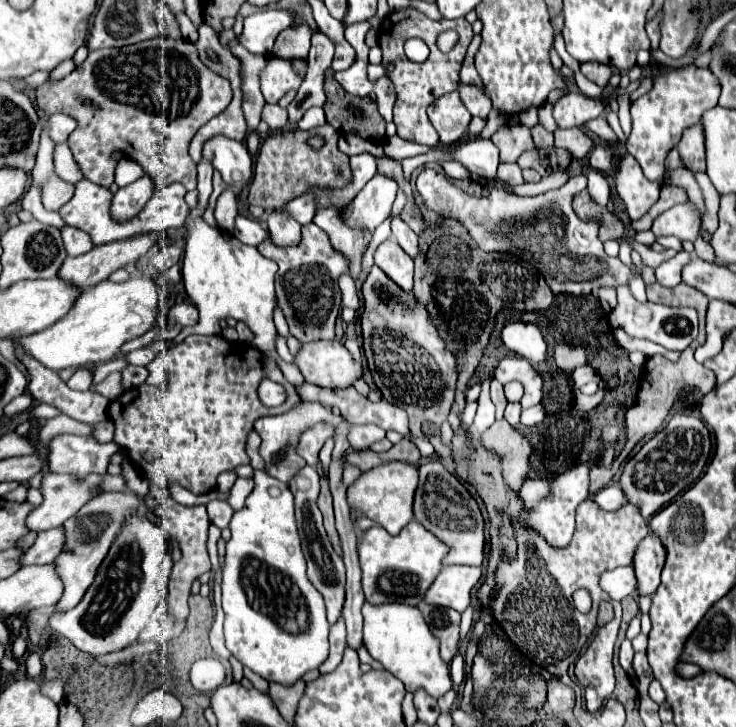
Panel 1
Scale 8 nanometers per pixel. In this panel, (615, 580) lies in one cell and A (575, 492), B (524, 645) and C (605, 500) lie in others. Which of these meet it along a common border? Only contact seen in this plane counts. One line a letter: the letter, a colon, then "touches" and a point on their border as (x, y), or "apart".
A: apart
B: touches (607, 572)
C: apart

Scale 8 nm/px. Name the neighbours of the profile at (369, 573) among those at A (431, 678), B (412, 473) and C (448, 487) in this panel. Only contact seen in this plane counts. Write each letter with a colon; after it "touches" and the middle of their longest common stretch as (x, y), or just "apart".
A: touches (390, 602)
B: touches (393, 534)
C: touches (434, 536)

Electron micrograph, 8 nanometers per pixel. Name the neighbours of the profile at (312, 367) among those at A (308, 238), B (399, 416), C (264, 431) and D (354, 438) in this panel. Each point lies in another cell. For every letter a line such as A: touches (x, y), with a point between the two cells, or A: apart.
A: touches (318, 341)
B: touches (327, 387)
C: apart
D: apart

